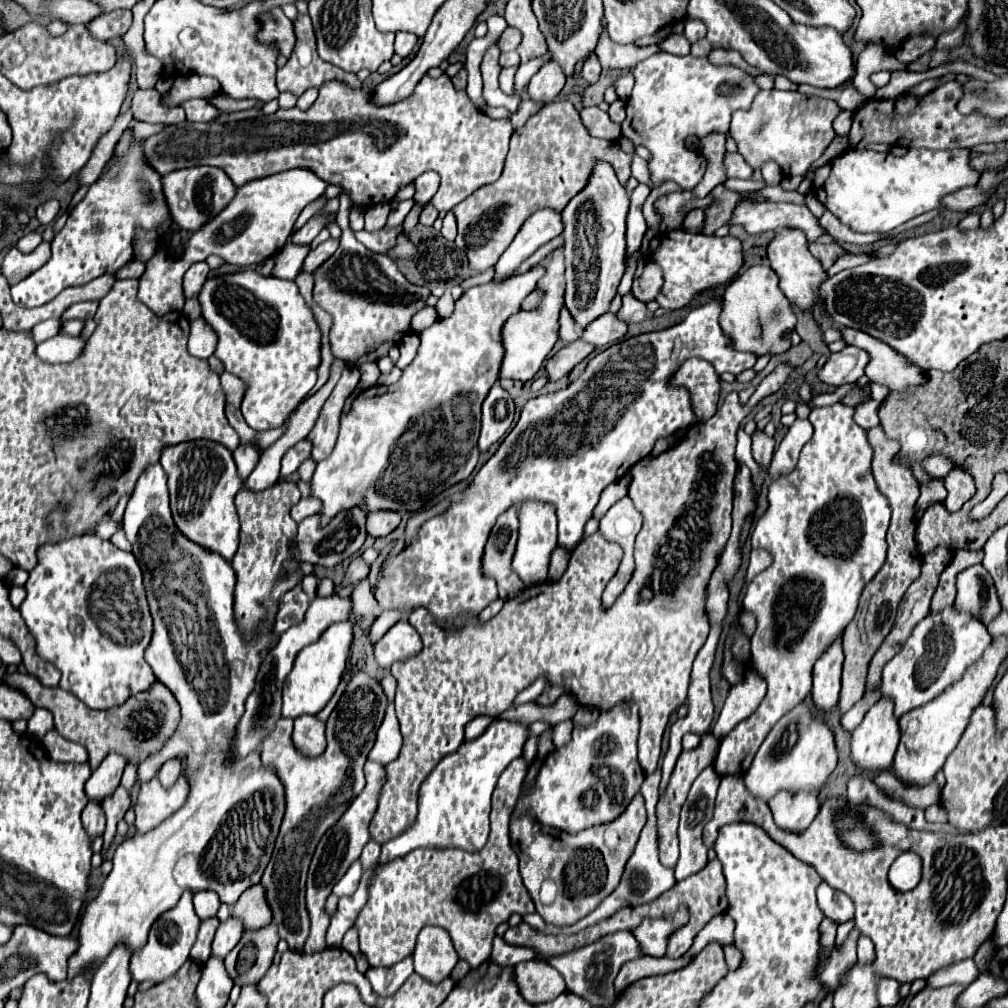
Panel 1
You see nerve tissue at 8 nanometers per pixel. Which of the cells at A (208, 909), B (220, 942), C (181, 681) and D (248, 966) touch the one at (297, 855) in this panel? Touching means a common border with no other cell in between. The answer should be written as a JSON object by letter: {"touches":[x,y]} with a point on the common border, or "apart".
{"A":"apart","B":"apart","C":{"touches":[283,813]},"D":{"touches":[277,928]}}

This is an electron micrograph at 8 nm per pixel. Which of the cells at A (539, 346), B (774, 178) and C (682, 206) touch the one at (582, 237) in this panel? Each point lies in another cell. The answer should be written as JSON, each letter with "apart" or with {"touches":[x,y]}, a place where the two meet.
{"A":{"touches":[564,274]},"B":"apart","C":"apart"}

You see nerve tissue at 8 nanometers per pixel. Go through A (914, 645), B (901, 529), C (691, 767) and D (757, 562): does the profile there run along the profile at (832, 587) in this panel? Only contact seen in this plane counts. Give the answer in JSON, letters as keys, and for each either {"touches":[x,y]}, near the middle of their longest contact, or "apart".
{"A":"apart","B":{"touches":[885,533]},"C":{"touches":[715,752]},"D":{"touches":[763,569]}}

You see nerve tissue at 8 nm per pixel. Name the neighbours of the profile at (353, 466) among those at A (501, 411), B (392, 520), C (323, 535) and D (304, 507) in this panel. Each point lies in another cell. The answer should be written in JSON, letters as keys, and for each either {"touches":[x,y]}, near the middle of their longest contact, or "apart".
{"A":{"touches":[481,415]},"B":{"touches":[384,509]},"C":{"touches":[339,512]},"D":{"touches":[319,500]}}

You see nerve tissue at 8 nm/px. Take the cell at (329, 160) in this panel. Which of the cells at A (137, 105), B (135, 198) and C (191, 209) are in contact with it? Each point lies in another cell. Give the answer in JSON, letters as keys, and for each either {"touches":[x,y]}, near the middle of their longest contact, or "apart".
{"A":{"touches":[175,123]},"B":{"touches":[149,161]},"C":{"touches":[208,165]}}

